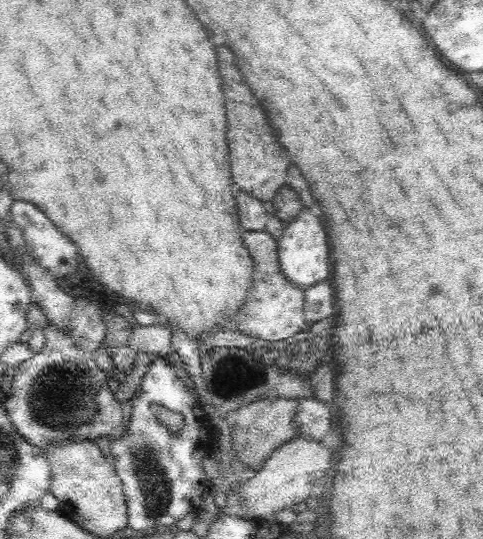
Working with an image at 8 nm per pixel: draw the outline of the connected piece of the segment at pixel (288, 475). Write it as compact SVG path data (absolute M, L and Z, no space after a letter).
M298 435L284 445L275 449L270 457L259 467L252 479L240 481L232 487L232 492L243 499L245 517L273 517L282 509L290 509L296 503L310 497L312 487L328 474L332 467L332 441L312 441L303 435Z

